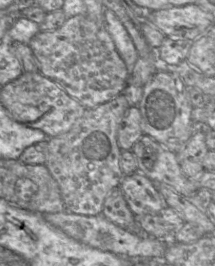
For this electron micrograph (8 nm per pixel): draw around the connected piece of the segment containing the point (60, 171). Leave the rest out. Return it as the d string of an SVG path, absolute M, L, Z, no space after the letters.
M124 95L85 111L66 133L47 138L44 165L59 185L65 211L95 216L102 212L106 196L120 185L124 173L120 167L122 150L118 145L119 124L130 107Z

